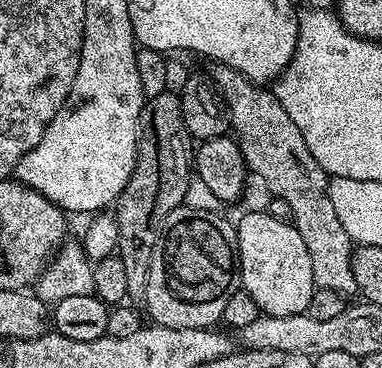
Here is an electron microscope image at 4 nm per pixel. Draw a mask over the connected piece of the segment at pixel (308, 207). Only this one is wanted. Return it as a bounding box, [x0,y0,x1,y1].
[212,64,357,298]

